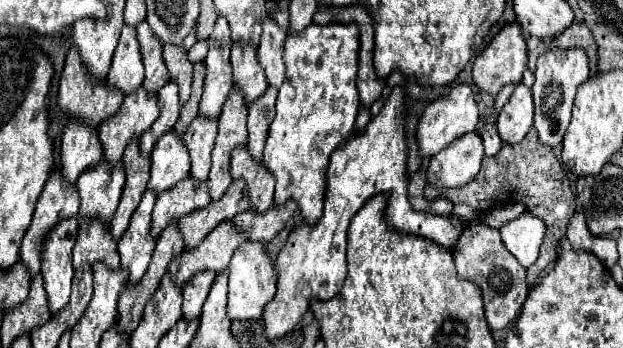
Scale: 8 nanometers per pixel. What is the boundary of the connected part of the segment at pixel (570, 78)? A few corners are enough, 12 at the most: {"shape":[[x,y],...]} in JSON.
{"shape":[[579,48],[537,60],[533,98],[541,144],[569,128],[577,88],[589,78]]}

